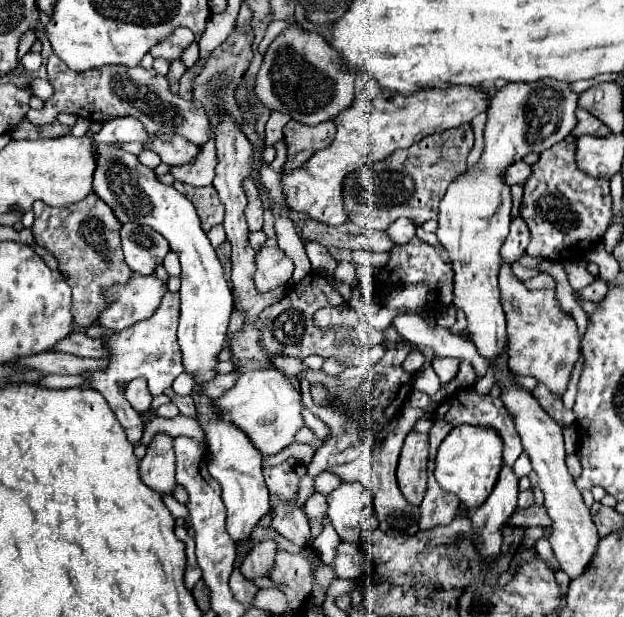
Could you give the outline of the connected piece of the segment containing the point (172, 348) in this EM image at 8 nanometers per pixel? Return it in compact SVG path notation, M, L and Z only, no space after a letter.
M165 292L159 308L153 312L151 318L141 320L141 322L137 322L137 324L133 324L133 326L129 326L121 332L115 332L113 336L103 340L103 346L109 352L107 368L87 374L87 378L91 382L91 388L95 388L103 394L109 408L113 410L117 420L121 422L129 442L133 442L133 444L137 444L141 440L143 420L141 420L141 414L137 414L127 402L119 402L119 396L123 396L119 386L121 384L127 386L131 380L143 376L149 384L151 394L163 394L173 384L173 380L183 372L181 352L177 341L179 316L179 294Z

